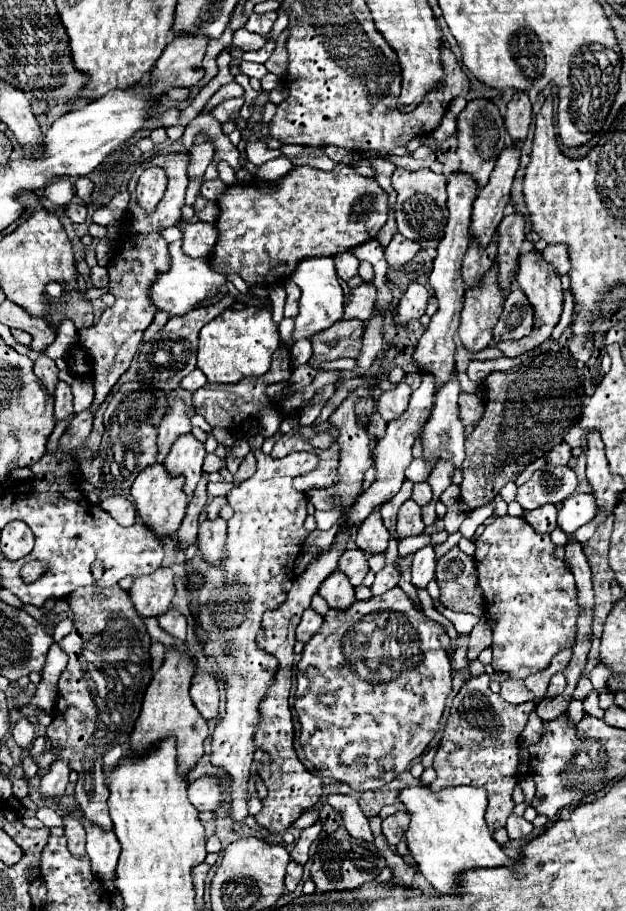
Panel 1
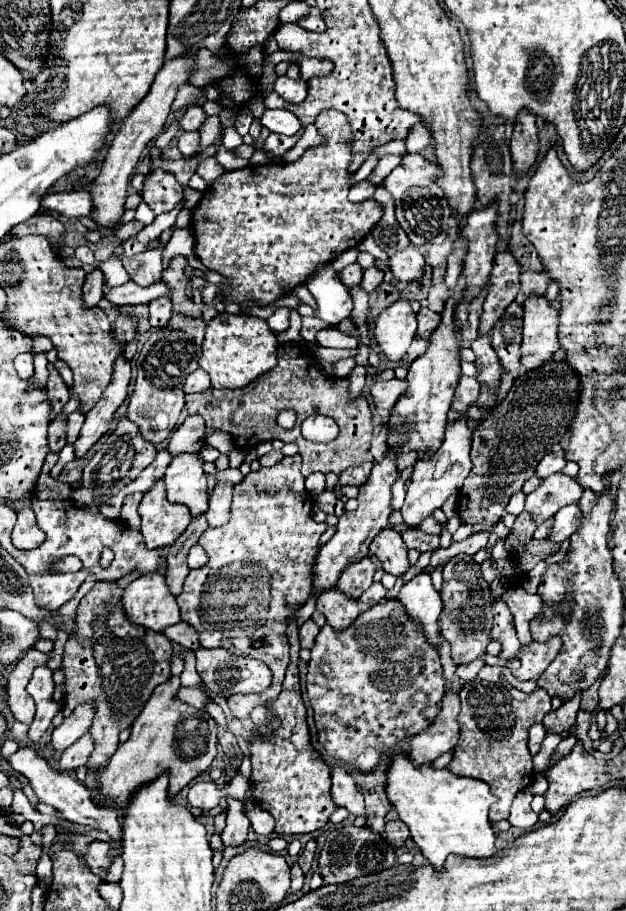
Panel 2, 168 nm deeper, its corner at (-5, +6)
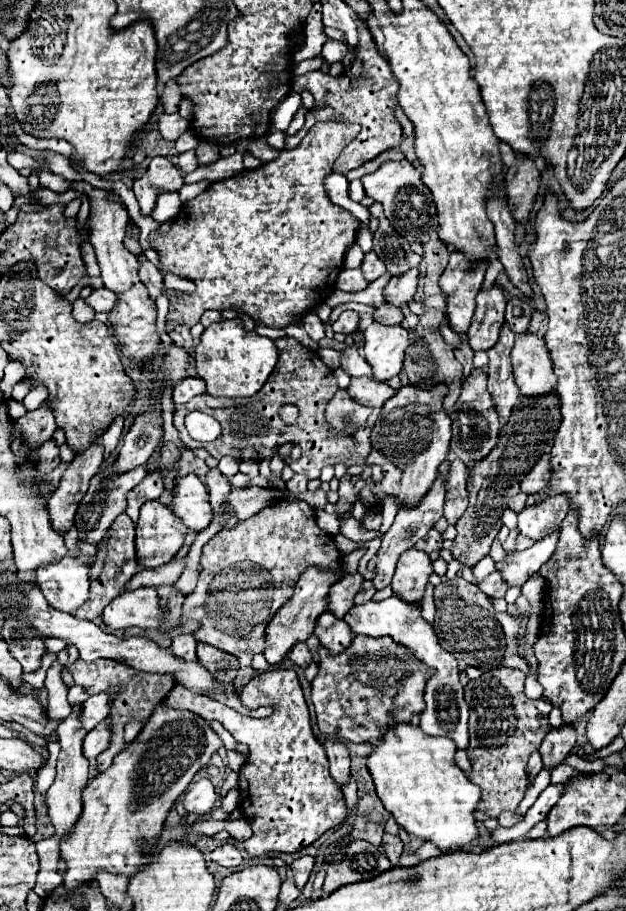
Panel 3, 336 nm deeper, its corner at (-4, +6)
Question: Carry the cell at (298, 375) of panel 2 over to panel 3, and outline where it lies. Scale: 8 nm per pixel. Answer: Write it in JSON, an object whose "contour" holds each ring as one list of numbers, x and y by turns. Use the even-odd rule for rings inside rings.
{"contour":[[283,337,275,341,279,353,279,361,267,383,261,387,261,391,253,397,243,397,243,399,227,399,225,403,219,403,223,407,209,407,207,399,213,399,209,395,199,397,199,403,205,403,203,413,209,413,211,417,215,417,221,423,221,435,217,437,217,441,213,443,199,443,195,439,189,437,185,427,179,427,179,419,183,419,189,413,189,407,177,407,175,411,175,419,173,425,179,431,179,439,189,445,191,449,203,447,207,449,215,459,221,459,225,455,231,455,239,461,263,461,265,457,273,455,275,447,281,447,287,441,295,441,297,445,303,447,303,457,297,461,287,461,287,465,295,463,295,473,303,473,309,479,317,479,321,469,325,465,337,465,337,463,345,463,345,465,357,465,357,463,365,463,363,457,357,455,355,451,355,439,353,437,337,437,329,431,329,425,325,423,325,405,329,403,329,399,335,395,337,391,337,381,333,377,333,371,317,357,317,353,301,347,295,339,291,337],[291,403,299,409,299,421,295,425,287,425,279,419,279,409]]}

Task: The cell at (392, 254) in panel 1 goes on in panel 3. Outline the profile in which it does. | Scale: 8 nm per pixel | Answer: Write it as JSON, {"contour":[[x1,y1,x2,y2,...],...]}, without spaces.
{"contour":[[411,269,407,271,405,275,399,275,399,277,393,277,383,295,385,295,385,301,393,307,403,307,403,305,409,305,415,297,415,291,417,291,417,277,419,277,419,271,417,269]]}

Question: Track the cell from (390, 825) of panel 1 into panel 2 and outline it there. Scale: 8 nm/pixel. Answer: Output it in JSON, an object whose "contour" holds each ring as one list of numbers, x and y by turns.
{"contour":[[400,819,386,821,386,839,388,839,390,845,402,847,404,841,408,839,408,835,410,835,410,831,408,831,408,827,406,827,404,821,400,821]]}

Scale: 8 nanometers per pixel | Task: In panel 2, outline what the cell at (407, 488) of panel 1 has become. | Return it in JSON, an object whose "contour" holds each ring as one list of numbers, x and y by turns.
{"contour":[[402,531,400,535,408,547,418,551,432,551,440,547,440,535,426,535,422,531]]}

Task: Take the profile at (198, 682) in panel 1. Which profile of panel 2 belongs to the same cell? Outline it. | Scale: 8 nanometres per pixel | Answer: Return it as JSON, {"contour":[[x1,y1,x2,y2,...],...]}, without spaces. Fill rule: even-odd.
{"contour":[[198,647,194,653,196,653,196,671,202,677,204,687,214,695,226,697,228,693,256,693,270,685,270,671,266,665,262,665,262,661,238,657,224,649],[250,671,252,671,252,677,250,677]]}

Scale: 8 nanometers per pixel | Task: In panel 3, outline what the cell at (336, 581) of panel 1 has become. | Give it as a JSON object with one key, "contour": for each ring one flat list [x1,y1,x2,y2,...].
{"contour":[[325,611,317,619,315,635,319,639,319,645,327,647,327,651,331,651,331,655,339,655,339,651,345,651,353,639,351,627,347,627,347,623,343,619,337,619,329,611]]}

